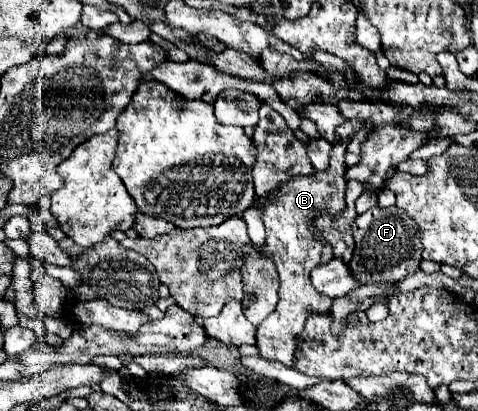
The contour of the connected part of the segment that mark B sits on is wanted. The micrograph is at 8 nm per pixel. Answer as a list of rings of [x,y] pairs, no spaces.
[[[354,117],[354,119],[346,119],[344,125],[336,127],[338,141],[332,143],[328,169],[314,171],[314,175],[308,175],[308,177],[296,177],[296,179],[284,181],[274,191],[270,191],[266,197],[256,199],[262,209],[262,221],[266,227],[266,243],[262,247],[262,253],[264,257],[274,261],[278,275],[280,275],[278,305],[256,329],[256,347],[260,349],[260,355],[264,359],[292,365],[294,351],[298,345],[298,335],[302,333],[304,321],[308,319],[308,315],[312,311],[320,311],[320,313],[330,311],[332,299],[312,289],[310,269],[334,257],[332,245],[326,239],[316,237],[310,231],[310,227],[316,225],[318,217],[324,217],[324,215],[336,217],[344,211],[344,191],[346,191],[344,153],[346,153],[350,135],[354,135],[362,125],[364,121],[360,117]]]

